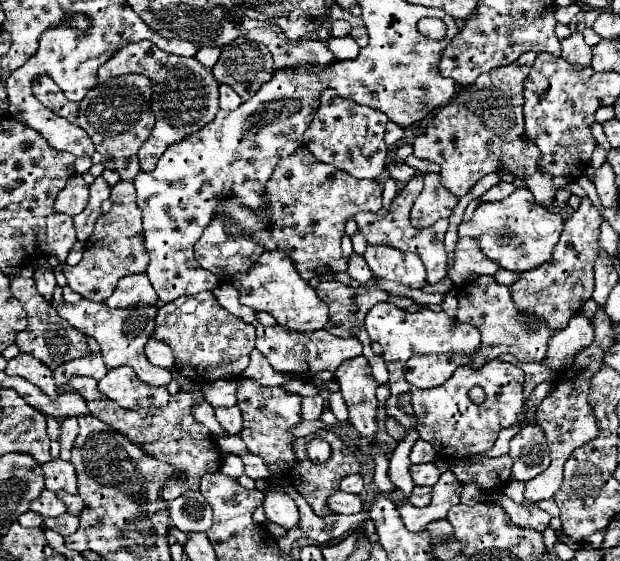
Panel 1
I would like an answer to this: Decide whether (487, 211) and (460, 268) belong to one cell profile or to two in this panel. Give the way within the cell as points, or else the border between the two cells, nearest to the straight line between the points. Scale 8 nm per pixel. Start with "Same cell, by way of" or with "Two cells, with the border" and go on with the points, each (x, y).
Two cells, with the border (459, 237), (470, 237), (471, 239), (478, 240), (480, 250), (484, 253), (484, 256), (487, 256), (492, 262), (499, 264), (501, 269)

